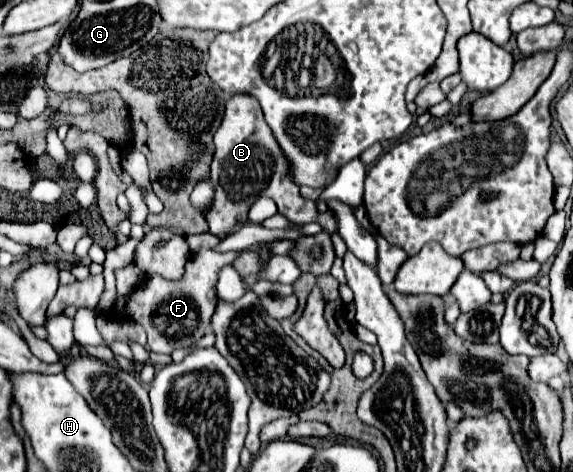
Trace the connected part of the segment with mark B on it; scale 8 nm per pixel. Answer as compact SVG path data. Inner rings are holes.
M231 95L227 99L225 117L215 133L215 161L211 165L211 183L215 185L215 203L205 215L209 229L219 239L225 239L241 223L247 221L249 207L259 197L275 201L281 215L295 223L319 223L327 233L337 233L337 219L331 211L321 213L317 203L303 199L299 185L289 171L289 159L281 155L281 147L261 115L259 103L251 95Z

